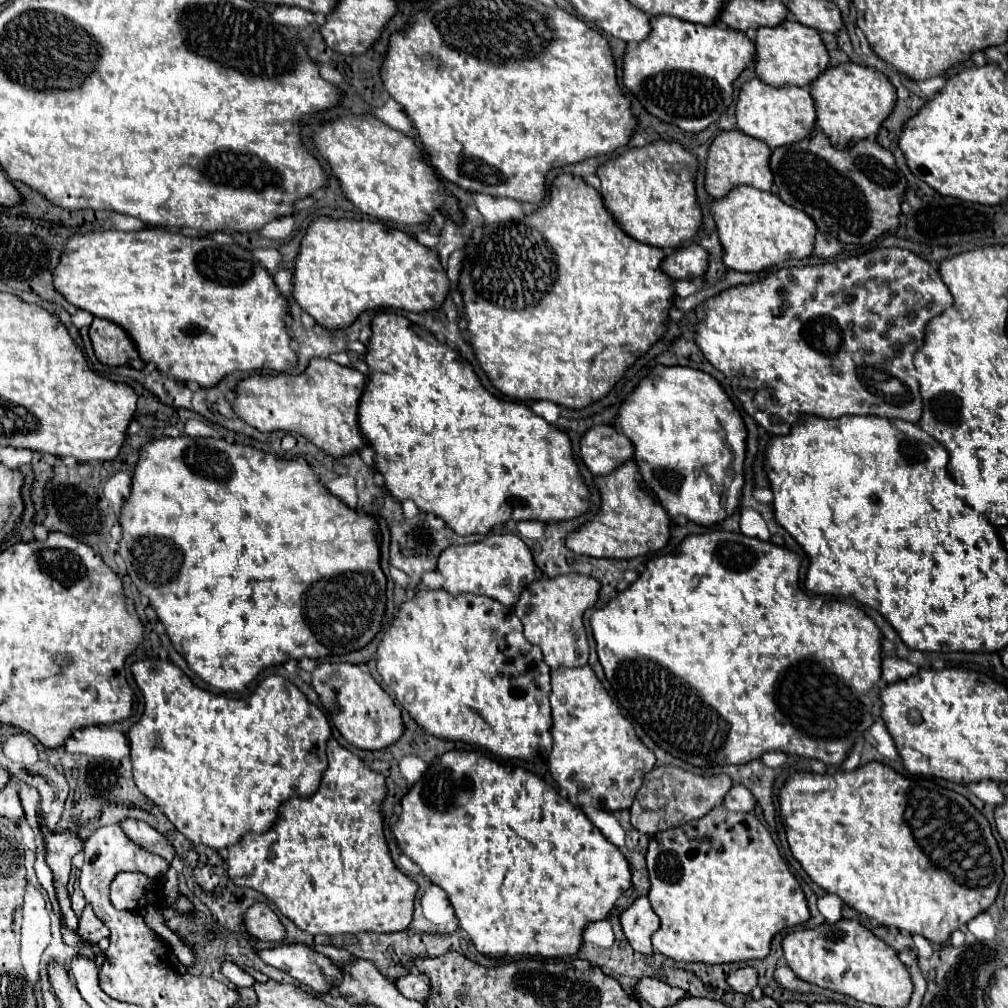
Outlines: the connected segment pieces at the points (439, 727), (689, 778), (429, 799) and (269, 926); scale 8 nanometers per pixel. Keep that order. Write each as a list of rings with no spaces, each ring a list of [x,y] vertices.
[[[419,590],[415,598],[401,604],[397,622],[385,632],[377,650],[377,670],[395,692],[399,704],[429,734],[483,748],[505,760],[549,760],[553,742],[549,706],[551,670],[543,662],[541,650],[523,636],[521,620],[513,608],[505,608],[485,596],[451,596],[447,590]]]
[[[657,766],[653,772],[645,774],[643,786],[635,796],[635,802],[631,806],[631,824],[647,836],[653,836],[667,828],[683,826],[689,820],[701,818],[703,814],[709,814],[715,806],[723,804],[731,786],[733,780],[727,774],[699,776],[685,772],[677,766]]]
[[[459,750],[445,752],[439,758],[439,762],[429,766],[427,774],[403,796],[401,806],[403,806],[403,812],[397,820],[397,824],[393,826],[393,834],[397,838],[397,844],[401,846],[405,856],[409,856],[415,864],[419,864],[423,874],[433,884],[441,886],[447,892],[451,906],[455,908],[459,926],[465,932],[469,932],[475,948],[483,956],[493,956],[493,958],[497,958],[497,956],[525,956],[525,954],[527,956],[543,956],[543,958],[573,956],[579,952],[579,948],[583,944],[585,926],[591,922],[605,920],[609,916],[609,912],[613,910],[615,902],[625,894],[625,890],[631,888],[629,862],[619,852],[619,848],[615,848],[591,824],[591,820],[583,814],[583,810],[573,806],[567,798],[559,796],[559,792],[555,792],[555,788],[545,784],[539,776],[535,776],[535,774],[531,774],[519,766],[507,766],[507,764],[497,762],[497,760],[491,760],[489,756],[483,756],[481,752],[459,752]]]
[[[257,902],[247,908],[243,916],[243,926],[249,936],[263,942],[283,942],[287,938],[285,926],[277,918],[277,914],[263,902]]]

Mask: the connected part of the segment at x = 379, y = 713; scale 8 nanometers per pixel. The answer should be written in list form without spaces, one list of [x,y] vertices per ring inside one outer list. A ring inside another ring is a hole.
[[[323,662],[313,672],[313,688],[319,694],[323,708],[329,712],[333,724],[343,734],[343,738],[361,750],[383,750],[395,744],[403,732],[405,724],[401,710],[395,706],[391,696],[373,680],[369,670],[349,662]]]

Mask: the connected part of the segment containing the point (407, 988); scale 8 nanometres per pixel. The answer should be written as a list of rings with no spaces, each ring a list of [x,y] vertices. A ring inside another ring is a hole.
[[[411,972],[411,974],[403,976],[403,978],[397,978],[395,986],[409,1000],[425,1002],[429,998],[429,994],[431,994],[429,978],[425,978],[425,974],[419,974],[419,972]]]

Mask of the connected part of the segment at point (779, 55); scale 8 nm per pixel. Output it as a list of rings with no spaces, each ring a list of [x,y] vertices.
[[[785,20],[775,28],[759,28],[755,46],[757,46],[755,72],[769,86],[807,88],[829,66],[829,54],[819,32],[813,28],[805,28],[795,20]]]

